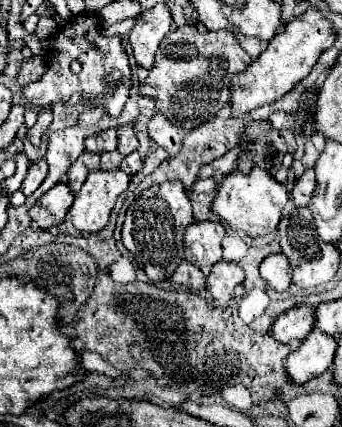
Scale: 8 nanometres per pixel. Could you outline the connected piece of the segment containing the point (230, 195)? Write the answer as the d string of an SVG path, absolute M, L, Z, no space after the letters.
M254 165L250 173L232 171L232 173L224 175L222 183L216 189L212 213L218 215L220 219L224 219L232 229L242 229L250 237L264 237L276 229L286 201L288 201L286 187L282 183L278 183L268 171Z

